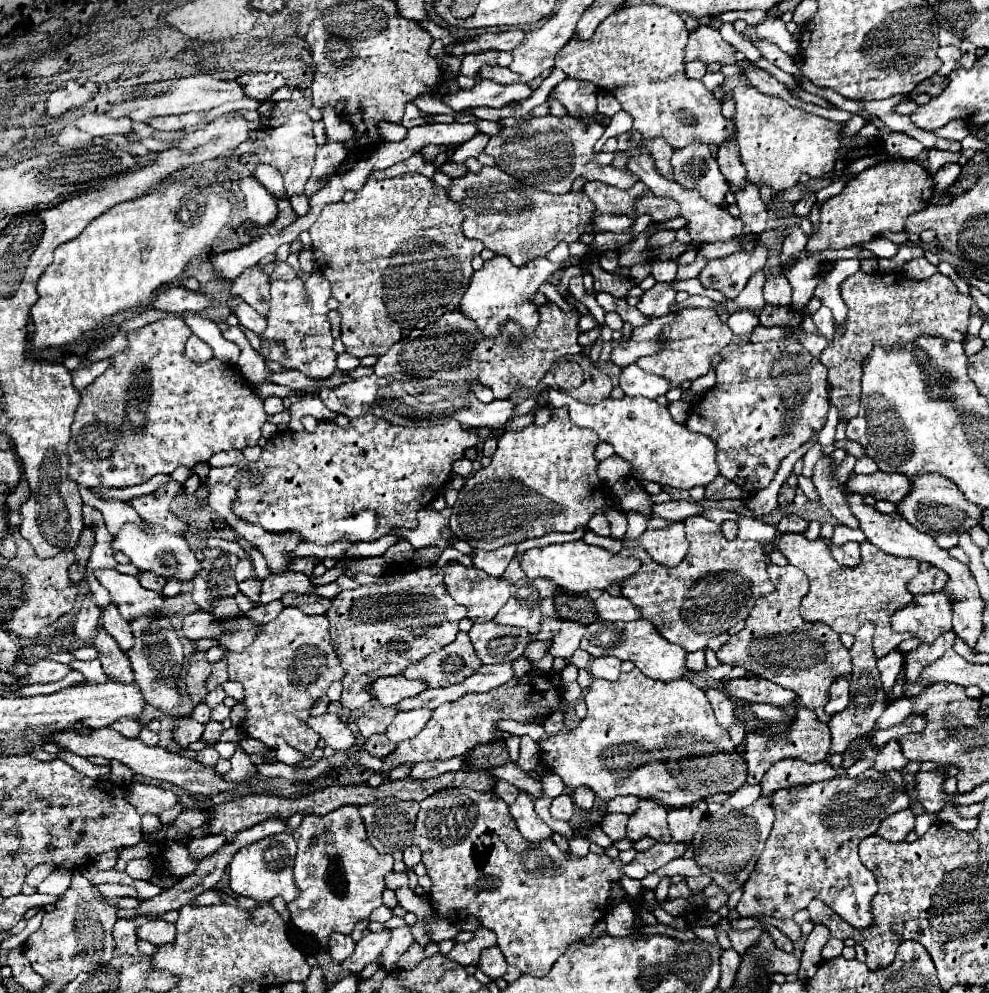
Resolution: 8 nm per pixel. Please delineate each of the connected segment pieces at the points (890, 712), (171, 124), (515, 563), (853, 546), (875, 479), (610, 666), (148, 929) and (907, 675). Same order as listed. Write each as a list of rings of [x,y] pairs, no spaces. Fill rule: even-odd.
[[[904,697],[896,699],[894,703],[890,703],[884,709],[880,719],[876,721],[876,727],[870,731],[870,735],[874,735],[874,731],[878,731],[878,729],[886,729],[886,727],[894,727],[894,725],[902,723],[910,713],[912,713],[912,703],[908,703],[908,699],[904,699]]]
[[[166,116],[166,117],[158,117],[152,118],[145,123],[153,127],[155,130],[158,131],[176,131],[178,130],[179,123],[177,123],[177,116]]]
[[[516,555],[512,561],[510,561],[510,565],[508,565],[508,569],[504,571],[504,579],[510,579],[510,581],[518,581],[518,579],[524,579],[526,577],[526,573],[522,571],[522,555]]]
[[[828,541],[828,545],[832,547],[834,559],[838,559],[838,563],[842,563],[842,565],[856,565],[860,561],[860,547],[858,547],[858,543],[846,543],[842,547],[834,547]]]
[[[872,473],[872,475],[854,475],[846,489],[850,493],[860,493],[860,495],[872,495],[876,499],[886,499],[892,503],[900,503],[912,487],[912,479],[900,473]]]
[[[612,655],[606,659],[594,659],[590,665],[590,673],[594,677],[606,679],[606,681],[616,681],[620,675],[620,659],[614,659]]]
[[[148,919],[146,923],[142,923],[136,929],[136,935],[138,935],[138,939],[150,941],[152,945],[158,947],[158,945],[166,945],[174,939],[176,927],[174,927],[174,923],[168,923],[164,919]]]
[[[948,631],[946,635],[940,635],[932,645],[920,645],[914,651],[908,651],[904,655],[904,663],[902,663],[902,673],[904,673],[904,683],[914,683],[914,679],[918,679],[918,675],[932,663],[936,661],[944,651],[952,649],[956,641],[954,631]]]

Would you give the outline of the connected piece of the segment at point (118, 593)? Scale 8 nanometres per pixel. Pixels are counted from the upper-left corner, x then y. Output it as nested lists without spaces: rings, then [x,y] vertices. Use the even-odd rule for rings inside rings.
[[[100,569],[94,573],[96,579],[110,591],[124,619],[136,619],[138,615],[150,615],[154,611],[164,611],[164,597],[160,593],[144,589],[136,577],[118,573],[116,569]]]

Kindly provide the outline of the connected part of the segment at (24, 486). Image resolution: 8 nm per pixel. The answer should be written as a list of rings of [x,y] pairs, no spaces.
[[[18,461],[18,463],[20,463],[20,469],[22,469],[22,479],[20,479],[18,487],[12,493],[8,493],[8,497],[6,497],[6,507],[8,507],[10,515],[20,515],[20,507],[30,497],[30,489],[28,489],[28,483],[26,483],[26,477],[24,477],[24,465],[22,465],[22,461]]]

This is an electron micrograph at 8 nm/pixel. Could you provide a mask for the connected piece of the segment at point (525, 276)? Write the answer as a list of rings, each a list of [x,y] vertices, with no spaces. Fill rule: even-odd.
[[[492,257],[490,261],[484,261],[484,267],[480,271],[472,273],[470,285],[464,293],[458,309],[476,323],[476,327],[484,339],[498,337],[502,333],[502,325],[506,321],[516,323],[516,317],[518,317],[518,325],[522,327],[522,331],[530,333],[538,325],[538,307],[532,301],[534,293],[538,291],[538,287],[544,281],[548,281],[548,277],[554,271],[564,266],[568,266],[568,264],[550,263],[546,257],[532,259],[530,263],[524,263],[522,267],[514,265],[508,257]],[[516,301],[518,301],[518,309],[516,309]]]

